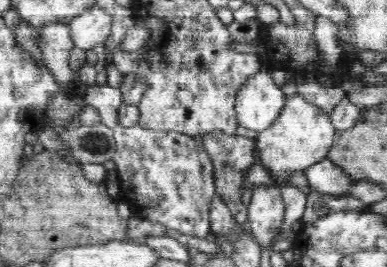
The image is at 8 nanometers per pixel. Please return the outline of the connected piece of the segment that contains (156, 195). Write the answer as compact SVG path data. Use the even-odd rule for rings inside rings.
M93 84L87 86L86 94L83 96L87 105L98 110L100 122L114 131L115 156L113 165L117 170L117 181L121 186L117 200L126 202L133 215L148 219L152 224L161 224L163 228L179 230L183 234L196 237L202 246L205 246L205 237L210 230L211 203L216 194L214 166L212 160L203 148L201 142L175 131L156 131L141 126L121 127L117 112L122 106L122 93L118 88L109 85L98 86Z

